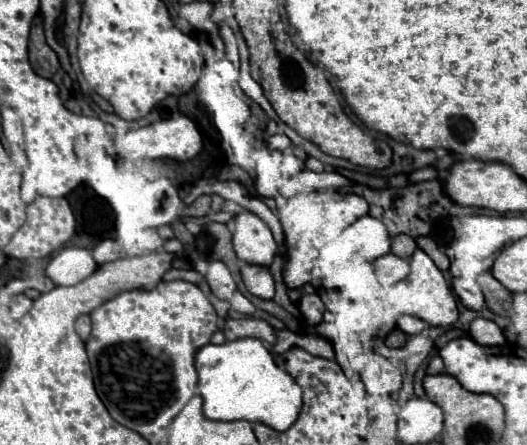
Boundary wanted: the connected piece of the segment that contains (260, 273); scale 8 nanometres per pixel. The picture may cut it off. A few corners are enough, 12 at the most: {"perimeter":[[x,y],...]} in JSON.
{"perimeter":[[243,263],[249,295],[271,299],[273,277],[267,267]]}

